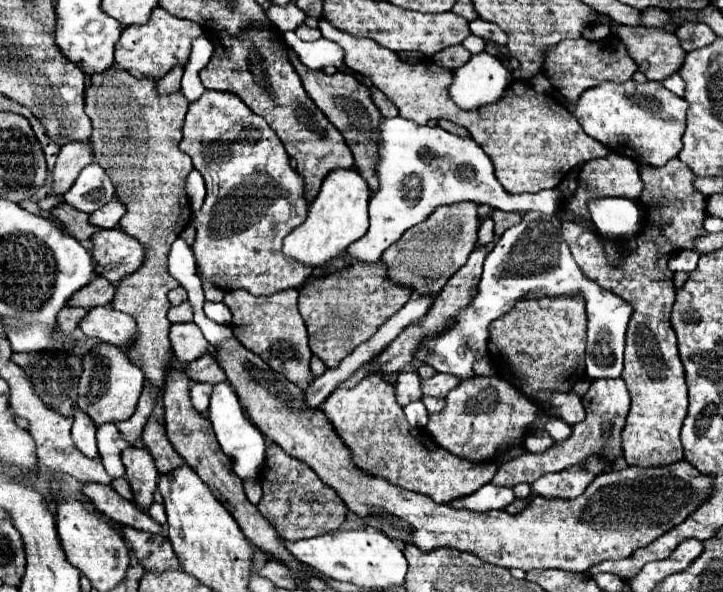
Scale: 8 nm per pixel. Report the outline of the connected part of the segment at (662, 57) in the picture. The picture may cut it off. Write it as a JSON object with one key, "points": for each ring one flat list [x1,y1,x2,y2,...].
{"points":[[624,25,618,29,618,37,638,65,638,71,650,81,664,81,666,77,678,73,684,63,686,51,680,47,680,41,672,31,644,25]]}

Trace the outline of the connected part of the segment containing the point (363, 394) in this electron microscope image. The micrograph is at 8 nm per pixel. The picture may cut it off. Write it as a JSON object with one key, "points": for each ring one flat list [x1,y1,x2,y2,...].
{"points":[[368,373,356,387,350,387,350,389,338,387,322,403,320,409,324,413,328,413,332,425,338,429,338,435,344,439,344,443,352,451,352,457,354,457,354,461,356,461,358,467,362,467,364,471,368,471,372,475,380,475,380,477,388,479,390,483,394,483,398,487,412,489,416,493,428,495,436,503,448,503,452,499,470,495,476,489,480,489,482,485,490,483,490,479,496,473,496,465,494,463,488,463,488,465,472,465,468,461,462,461,460,457,456,457,456,455,444,451,442,447,438,447,436,443,432,443,432,439,428,437,428,433,424,429,412,427,406,421,404,411,402,411,402,407,396,401,394,383,388,383,384,379,384,375,380,375,380,373]]}

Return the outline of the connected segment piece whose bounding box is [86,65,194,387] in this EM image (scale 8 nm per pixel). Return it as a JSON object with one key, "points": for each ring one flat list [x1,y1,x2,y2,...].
{"points":[[120,67,90,75,92,85,86,87,86,115,92,121,92,147,100,167,104,167,116,187,116,197,126,203,126,215,120,219,122,231,140,239,146,247,146,261,140,271,128,275,116,287,112,307,136,319,140,343,124,347,154,385,164,385,164,359,168,359,170,321,166,317,170,303,168,291,178,287,178,281,168,273,166,257,170,243,190,223,192,207,184,191,188,173,194,169,188,155,178,149,182,139,182,121,188,109,188,99,182,91,162,95,156,91,152,77,136,79]]}

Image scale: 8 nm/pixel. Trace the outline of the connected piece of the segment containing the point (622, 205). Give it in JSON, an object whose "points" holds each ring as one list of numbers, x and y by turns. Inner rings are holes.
{"points":[[598,199,590,203,592,223,604,237,634,237,642,227,642,207,630,199]]}

